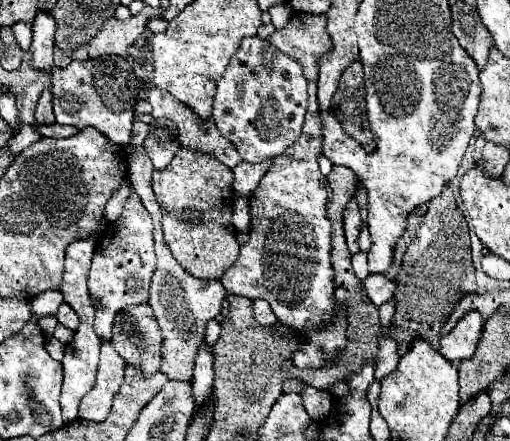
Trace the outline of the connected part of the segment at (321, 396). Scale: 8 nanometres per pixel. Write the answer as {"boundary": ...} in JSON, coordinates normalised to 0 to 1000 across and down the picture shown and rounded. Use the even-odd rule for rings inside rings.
{"boundary":[[[596,873],[596,882],[592,882],[588,896],[592,896],[592,914],[596,914],[604,941],[616,955],[631,955],[643,941],[643,932],[651,923],[651,896],[647,891],[624,887],[612,873]]]}

